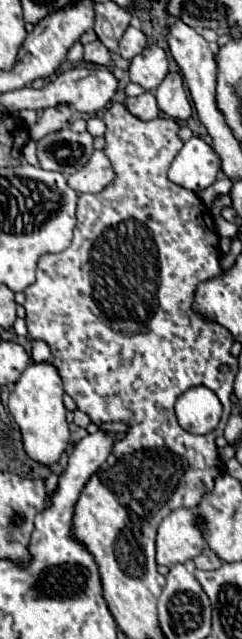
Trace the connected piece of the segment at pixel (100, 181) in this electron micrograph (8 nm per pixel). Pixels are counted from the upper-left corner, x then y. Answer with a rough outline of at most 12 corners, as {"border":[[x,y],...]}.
{"border":[[101,150],[67,176],[77,192],[101,192],[113,182],[113,166]]}

